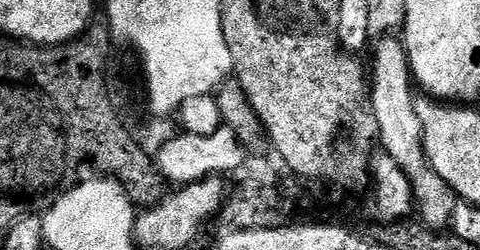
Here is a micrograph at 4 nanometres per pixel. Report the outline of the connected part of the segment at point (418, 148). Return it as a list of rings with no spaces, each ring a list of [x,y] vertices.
[[[391,34],[381,37],[373,48],[374,69],[370,68],[368,72],[368,99],[376,114],[381,151],[390,156],[408,178],[414,191],[417,215],[422,215],[419,216],[421,223],[435,230],[449,229],[454,219],[456,197],[448,182],[436,174],[426,157],[420,118],[416,118],[416,88],[412,83],[406,45],[397,35]]]

